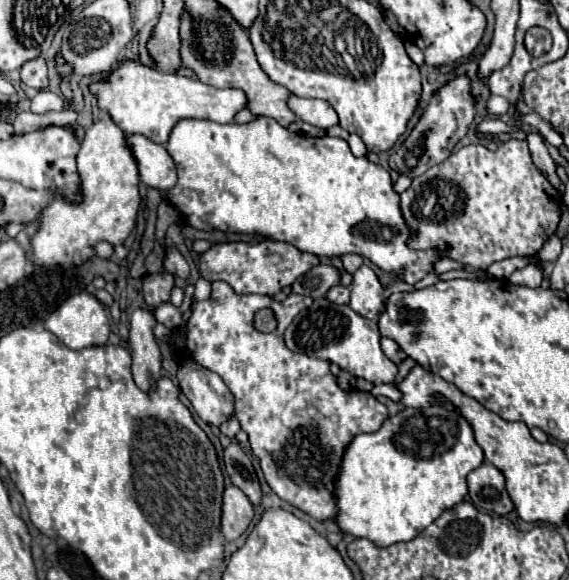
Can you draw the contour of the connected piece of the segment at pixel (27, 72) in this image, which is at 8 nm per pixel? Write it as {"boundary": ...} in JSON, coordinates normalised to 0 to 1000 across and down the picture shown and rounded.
{"boundary":[[[72,98],[47,105],[37,116],[37,143],[47,150],[62,150],[62,153],[83,153],[86,150],[86,136],[83,136],[83,112]]]}

